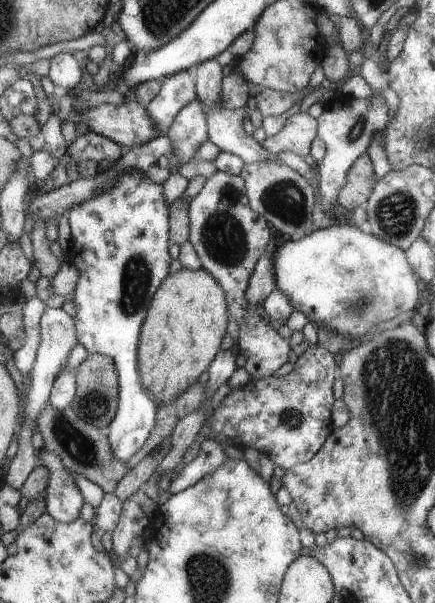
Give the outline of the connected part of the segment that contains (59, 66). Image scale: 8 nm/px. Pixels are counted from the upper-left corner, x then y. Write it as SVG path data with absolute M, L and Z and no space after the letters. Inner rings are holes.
M71 52L57 53L51 57L51 68L49 78L55 88L61 91L74 91L83 79L83 69L79 61L73 57Z

